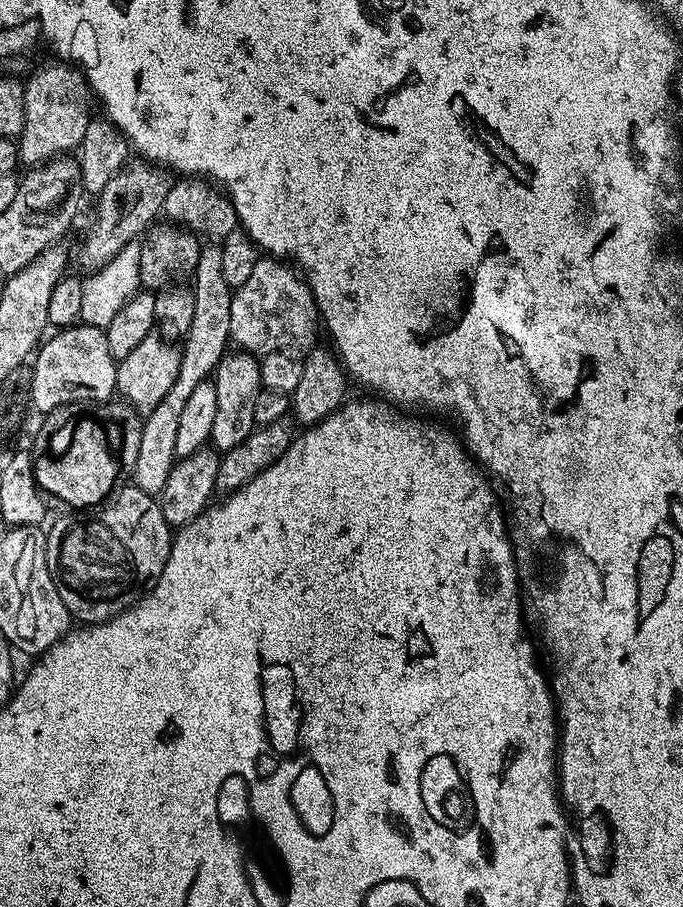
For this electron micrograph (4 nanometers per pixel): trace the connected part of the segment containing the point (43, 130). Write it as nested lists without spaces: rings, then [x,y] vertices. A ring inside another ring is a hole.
[[[68,62],[44,64],[29,80],[23,81],[25,98],[25,126],[18,137],[20,164],[39,166],[56,157],[79,149],[82,134],[90,119],[88,100],[90,89],[84,73]]]

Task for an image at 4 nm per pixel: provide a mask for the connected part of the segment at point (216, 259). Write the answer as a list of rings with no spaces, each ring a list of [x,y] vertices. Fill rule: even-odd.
[[[208,242],[201,247],[196,270],[190,277],[190,287],[194,294],[194,318],[180,348],[178,378],[174,378],[174,386],[170,386],[166,398],[162,398],[162,402],[158,402],[158,406],[154,406],[154,410],[143,417],[142,442],[131,479],[131,483],[143,492],[159,494],[162,486],[166,486],[166,478],[170,478],[170,470],[178,459],[174,450],[174,438],[178,435],[182,406],[186,406],[194,386],[198,386],[215,373],[218,362],[226,355],[226,349],[229,347],[230,302],[234,290],[222,275],[221,261],[222,248],[219,243]]]

